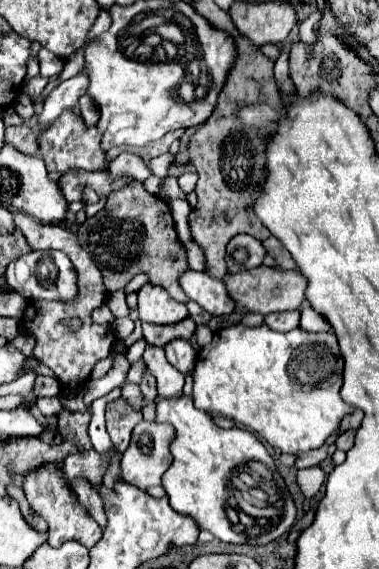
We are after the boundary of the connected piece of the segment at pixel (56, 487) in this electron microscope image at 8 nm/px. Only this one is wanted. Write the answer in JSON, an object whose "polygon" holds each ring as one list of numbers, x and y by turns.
{"polygon":[[44,463,32,471,26,473,26,481,24,481,24,491,26,491,26,499,30,503,30,507,44,515,44,519,48,521,50,529,48,529,48,543,52,547,60,547,64,541,76,539,80,541,84,547,94,547,100,537,102,537,102,527,88,515,86,507,78,501,78,497,74,495,70,483,60,477,60,471,54,463]]}

